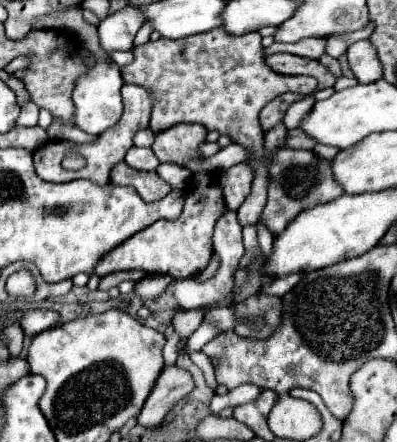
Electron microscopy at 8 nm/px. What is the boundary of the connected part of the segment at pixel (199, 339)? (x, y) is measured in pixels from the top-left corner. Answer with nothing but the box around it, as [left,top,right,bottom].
[186,322,218,352]

